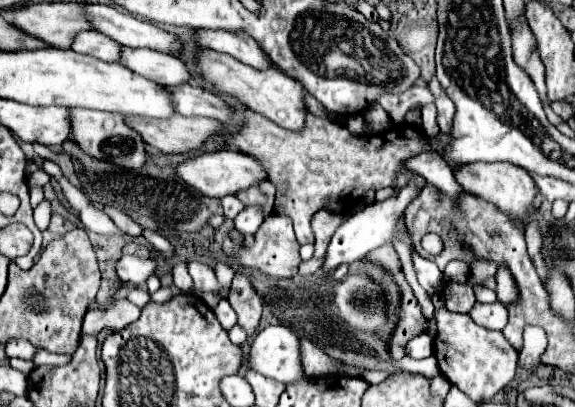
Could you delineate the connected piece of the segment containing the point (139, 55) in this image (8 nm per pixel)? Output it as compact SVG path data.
M122 48L120 62L136 74L142 74L154 82L162 82L164 86L180 86L192 80L192 72L184 60L156 50Z

